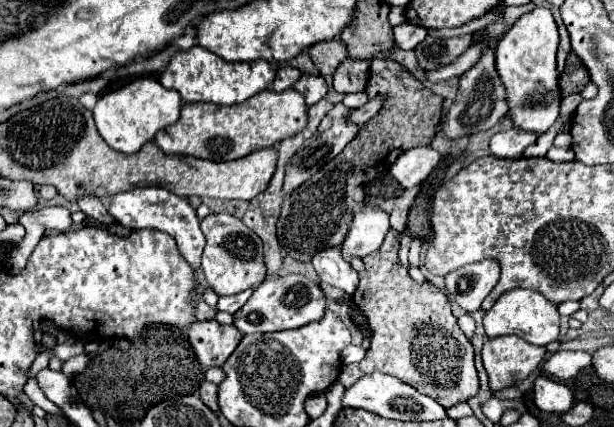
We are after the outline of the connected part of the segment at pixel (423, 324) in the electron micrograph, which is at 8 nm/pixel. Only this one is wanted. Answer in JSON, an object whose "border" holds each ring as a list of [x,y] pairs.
{"border":[[[390,229],[382,247],[366,255],[360,283],[352,301],[366,317],[372,333],[370,349],[360,363],[344,365],[340,379],[344,387],[354,385],[360,377],[380,371],[388,373],[416,391],[432,397],[444,409],[478,395],[478,375],[474,369],[474,345],[458,327],[448,297],[432,283],[414,281],[398,259],[400,233]]]}

